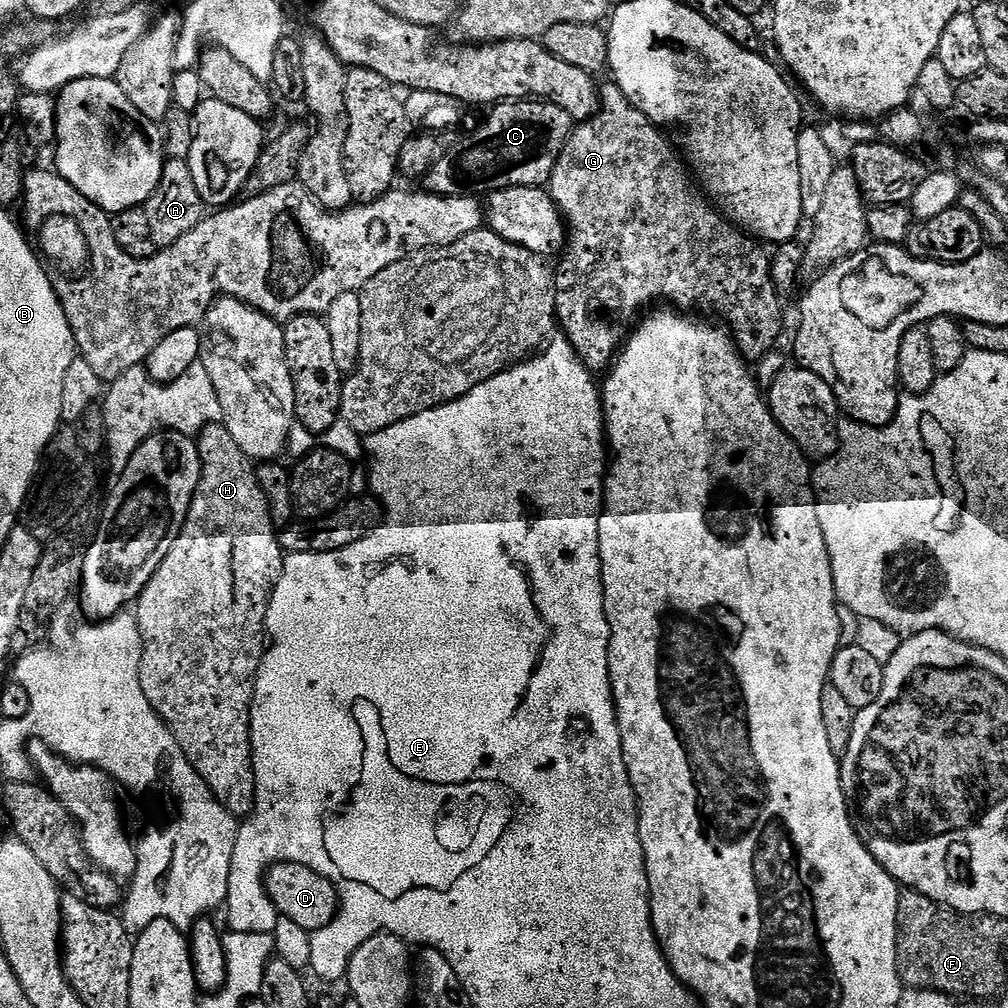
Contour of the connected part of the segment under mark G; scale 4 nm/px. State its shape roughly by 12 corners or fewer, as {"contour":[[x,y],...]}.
{"contour":[[615,82],[546,185],[556,320],[589,372],[669,292],[780,340],[769,253]]}

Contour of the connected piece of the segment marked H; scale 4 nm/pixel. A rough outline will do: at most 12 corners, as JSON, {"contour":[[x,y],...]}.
{"contour":[[198,434],[134,605],[142,690],[251,816],[252,695],[286,555],[256,468]]}

